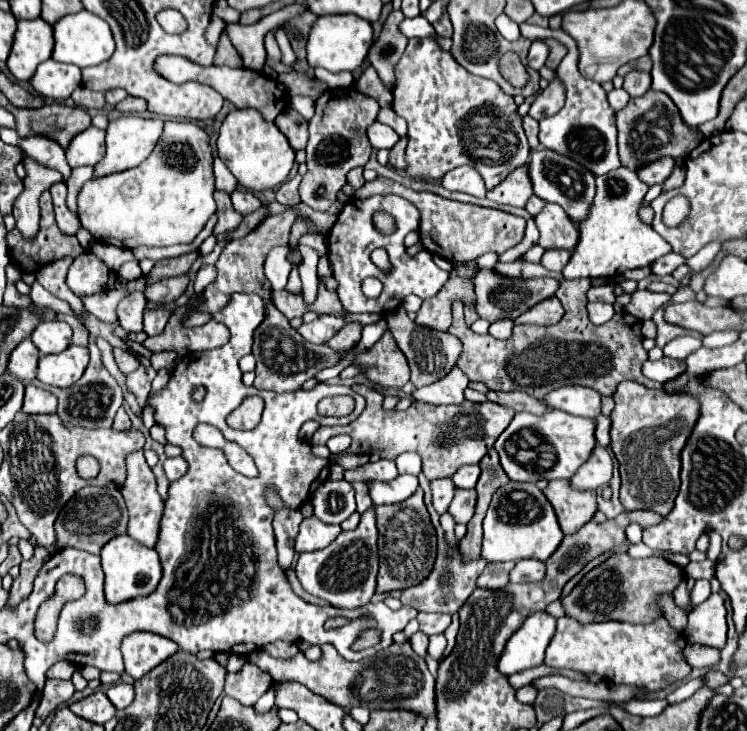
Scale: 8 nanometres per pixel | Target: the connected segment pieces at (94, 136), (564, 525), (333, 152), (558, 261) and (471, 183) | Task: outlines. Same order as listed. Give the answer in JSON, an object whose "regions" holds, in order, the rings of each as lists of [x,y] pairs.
{"regions":[[[[89,126],[85,132],[79,132],[67,146],[65,156],[71,168],[95,166],[103,158],[103,130]]],[[[565,480],[549,482],[549,486],[543,492],[551,506],[555,508],[563,534],[577,532],[597,512],[595,492],[575,492]]],[[[337,88],[327,90],[315,102],[315,116],[309,122],[309,144],[307,144],[307,174],[299,184],[301,202],[313,210],[327,210],[335,200],[341,186],[347,182],[347,172],[355,166],[365,166],[371,156],[371,144],[367,128],[375,122],[379,104],[359,90]]],[[[545,250],[543,258],[541,258],[541,264],[545,268],[549,268],[549,270],[561,272],[569,258],[571,258],[571,252],[569,250]]],[[[457,166],[451,172],[447,172],[441,180],[441,184],[447,190],[457,190],[457,192],[467,192],[477,198],[485,198],[485,184],[481,174],[473,166]]]]}

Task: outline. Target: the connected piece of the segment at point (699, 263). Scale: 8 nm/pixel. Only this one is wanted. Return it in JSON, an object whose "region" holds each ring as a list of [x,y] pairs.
{"region":[[[709,242],[705,248],[701,248],[693,258],[687,260],[687,266],[691,272],[699,272],[699,270],[705,270],[705,266],[709,266],[713,262],[713,258],[717,256],[721,248],[721,242]]]}

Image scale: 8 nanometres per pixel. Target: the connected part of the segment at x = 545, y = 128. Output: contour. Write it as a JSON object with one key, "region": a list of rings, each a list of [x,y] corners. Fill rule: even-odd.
{"region":[[[527,22],[521,24],[521,34],[525,38],[551,36],[551,38],[555,38],[561,44],[567,46],[567,56],[561,60],[559,68],[555,70],[557,78],[561,80],[561,84],[565,88],[565,106],[557,114],[547,116],[539,122],[539,142],[541,142],[541,146],[575,160],[577,164],[585,166],[595,176],[617,170],[621,164],[619,164],[619,156],[617,156],[615,110],[609,106],[607,92],[601,88],[601,84],[583,78],[581,72],[577,70],[579,52],[577,52],[575,40],[571,36],[567,36],[567,32],[563,32],[563,30],[541,28],[541,26],[533,26],[533,24],[527,24]]]}

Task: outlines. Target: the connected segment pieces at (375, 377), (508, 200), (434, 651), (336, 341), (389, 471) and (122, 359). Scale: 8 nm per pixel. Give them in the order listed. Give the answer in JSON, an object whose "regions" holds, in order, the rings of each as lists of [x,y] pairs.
{"regions":[[[[385,332],[365,354],[359,354],[355,364],[363,366],[363,374],[381,386],[401,388],[409,380],[407,360],[391,332]]],[[[527,166],[517,168],[495,190],[487,192],[489,200],[499,204],[511,204],[511,206],[525,206],[529,196],[533,196],[533,190],[531,190],[531,180],[527,176]]],[[[435,634],[429,638],[429,656],[433,656],[435,660],[441,660],[445,650],[445,636],[443,634]]],[[[347,324],[347,328],[343,328],[339,334],[335,334],[335,336],[327,342],[327,346],[329,346],[331,350],[335,350],[337,354],[351,350],[351,348],[359,342],[359,338],[361,338],[361,328],[363,328],[363,326],[359,326],[359,324]]],[[[377,460],[377,462],[369,462],[361,468],[355,470],[347,470],[343,472],[343,478],[347,482],[355,482],[355,480],[381,480],[381,482],[389,482],[393,478],[397,478],[397,466],[393,460]]],[[[113,348],[113,356],[115,356],[115,362],[117,362],[117,366],[119,366],[119,370],[123,374],[129,374],[135,368],[139,368],[139,360],[131,352],[127,352],[123,348]]]]}

